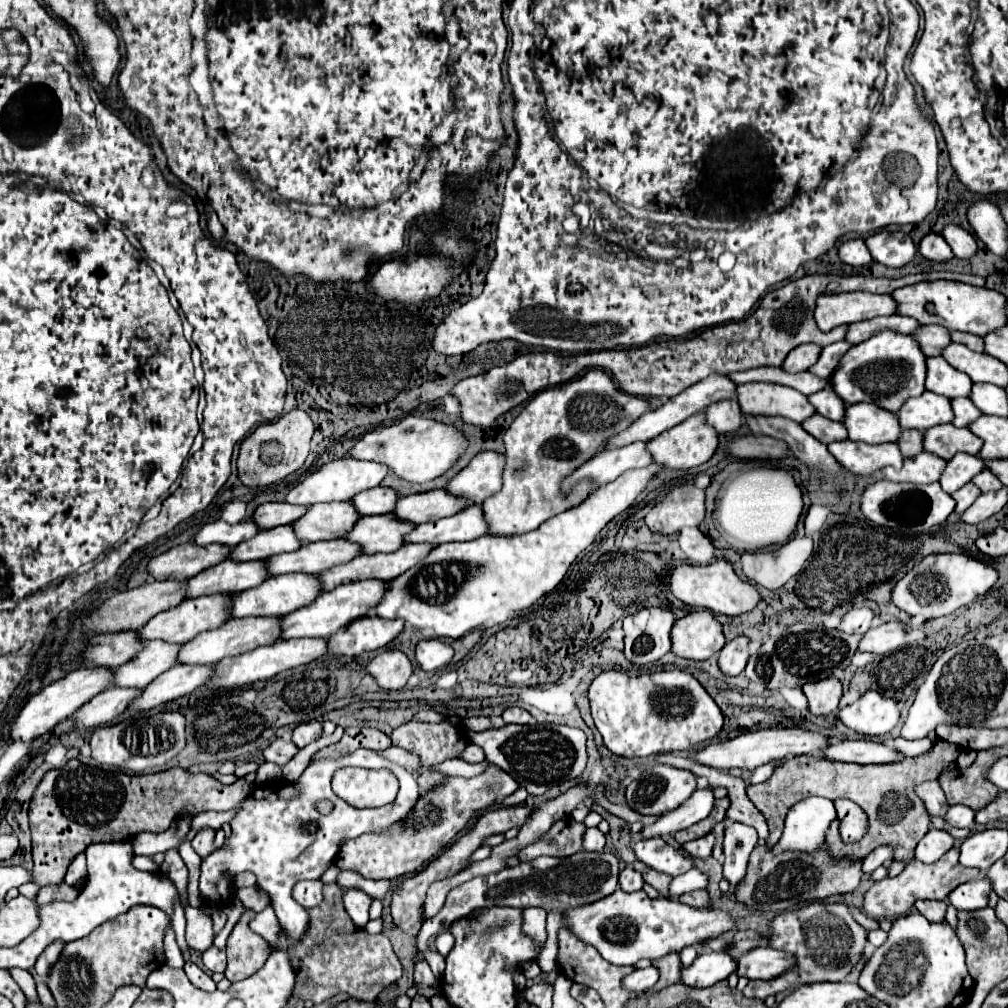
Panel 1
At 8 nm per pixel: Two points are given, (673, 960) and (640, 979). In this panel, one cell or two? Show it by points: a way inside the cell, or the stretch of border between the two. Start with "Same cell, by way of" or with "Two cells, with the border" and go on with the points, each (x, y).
Two cells, with the border (643, 994), (644, 991), (651, 989), (660, 978), (659, 969), (656, 966), (653, 966)

